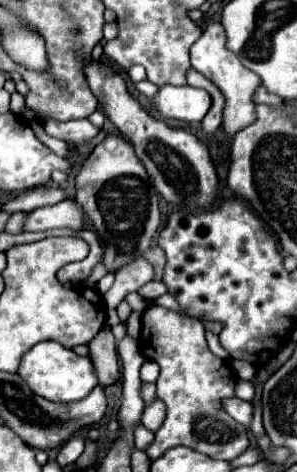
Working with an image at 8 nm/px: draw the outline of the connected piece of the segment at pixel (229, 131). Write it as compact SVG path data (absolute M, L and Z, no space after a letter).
M209 23L207 29L203 31L203 35L191 45L191 67L195 71L199 71L201 75L205 75L211 83L215 83L223 97L225 97L225 109L223 109L223 123L221 129L227 137L233 137L235 133L243 131L245 127L249 127L255 121L255 101L253 101L253 93L255 89L261 85L261 79L245 69L237 57L233 57L233 53L229 53L225 49L225 31L221 29L221 23Z

